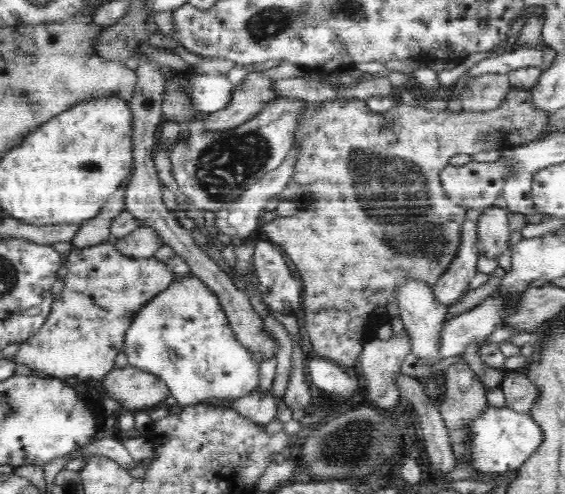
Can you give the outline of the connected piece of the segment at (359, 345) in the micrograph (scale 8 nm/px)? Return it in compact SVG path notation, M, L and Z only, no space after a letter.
M514 87L507 93L500 107L496 109L476 112L460 110L457 113L446 110L442 112L431 112L422 106L396 104L386 112L372 112L366 107L365 101L346 100L334 98L332 101L312 102L302 112L301 123L297 125L297 133L293 137L293 145L297 145L297 158L294 164L292 183L299 183L302 188L300 208L292 217L276 217L273 221L262 223L261 230L264 236L272 244L277 244L285 254L287 261L293 268L297 277L302 281L302 309L304 327L300 328L301 337L304 339L307 351L318 358L325 358L340 364L347 369L353 368L361 357L363 345L369 338L375 337L375 325L382 325L382 321L376 320L376 309L380 307L393 306L396 300L396 290L400 282L408 282L410 279L426 282L426 286L434 288L434 285L441 279L442 273L457 259L458 251L462 242L462 225L465 223L466 209L456 206L454 200L446 195L446 192L439 181L440 171L449 164L451 157L468 154L469 156L480 151L505 150L508 147L519 146L540 138L546 134L549 115L544 110L538 110L530 97L530 90Z

